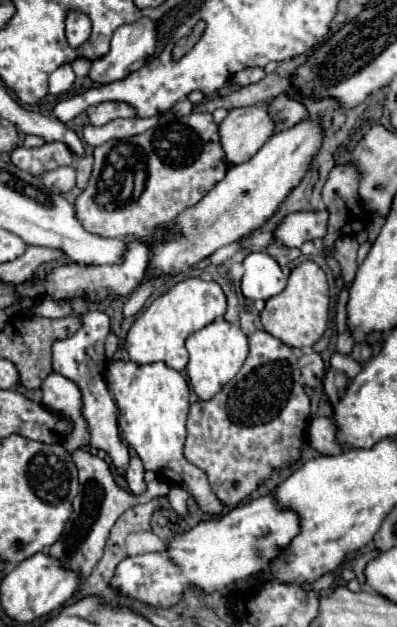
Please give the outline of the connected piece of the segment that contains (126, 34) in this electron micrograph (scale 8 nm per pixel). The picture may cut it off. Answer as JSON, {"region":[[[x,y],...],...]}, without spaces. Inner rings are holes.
{"region":[[[143,17],[143,19],[135,21],[135,23],[127,23],[127,25],[119,27],[113,33],[109,53],[91,63],[89,79],[95,81],[95,83],[113,83],[113,81],[125,79],[133,69],[145,65],[147,63],[145,59],[151,59],[155,49],[157,49],[157,25],[159,25],[157,21],[153,21],[149,17]]]}

